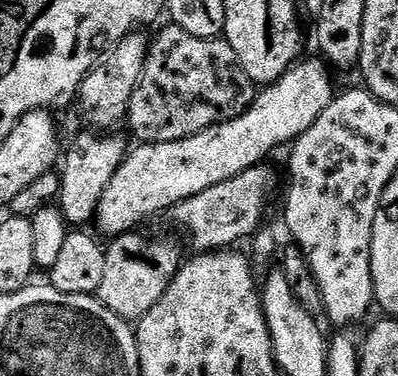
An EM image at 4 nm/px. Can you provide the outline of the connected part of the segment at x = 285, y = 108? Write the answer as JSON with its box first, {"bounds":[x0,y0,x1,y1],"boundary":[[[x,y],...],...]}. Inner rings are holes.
{"bounds":[93,57,337,236],"boundary":[[[304,57],[290,70],[285,71],[277,81],[264,85],[256,93],[251,107],[233,120],[222,122],[213,128],[205,128],[205,132],[189,136],[185,140],[145,142],[136,145],[136,150],[134,147],[123,159],[113,180],[109,180],[97,204],[93,222],[94,225],[99,225],[98,233],[118,236],[138,231],[139,225],[149,221],[154,214],[166,215],[177,204],[205,192],[205,188],[213,188],[213,184],[225,184],[225,180],[233,180],[233,176],[241,176],[241,172],[266,163],[268,161],[266,158],[278,146],[290,147],[291,143],[297,141],[306,130],[313,128],[317,116],[321,116],[321,112],[325,112],[325,108],[329,108],[331,101],[337,97],[337,89],[335,90],[334,84],[331,83],[332,71],[322,57],[314,57]]]}

